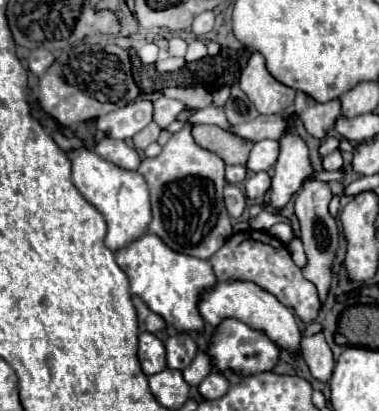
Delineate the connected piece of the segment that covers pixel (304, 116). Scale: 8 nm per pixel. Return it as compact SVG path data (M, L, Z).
M297 92L295 98L295 114L307 128L307 132L315 138L323 138L329 128L333 128L333 122L341 114L341 102L339 98L329 102L317 102L305 92Z

